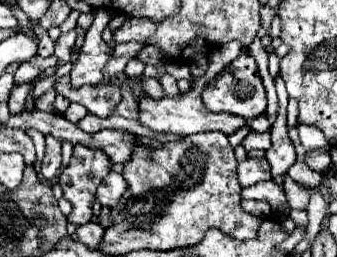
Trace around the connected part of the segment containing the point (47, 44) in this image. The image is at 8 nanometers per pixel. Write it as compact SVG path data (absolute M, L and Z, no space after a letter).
M38 20L30 21L31 28L39 39L38 55L44 58L54 54L55 43L50 39L46 30L39 26Z

